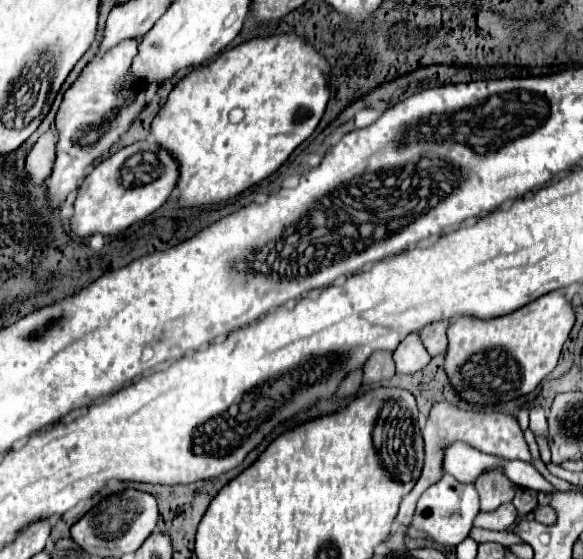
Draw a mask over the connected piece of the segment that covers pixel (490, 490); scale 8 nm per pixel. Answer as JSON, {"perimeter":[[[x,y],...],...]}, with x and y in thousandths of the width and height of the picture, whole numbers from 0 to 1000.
{"perimeter":[[[840,839],[816,857],[816,875],[823,882],[823,911],[847,914],[861,900],[871,900],[885,886],[885,868],[858,843]]]}

